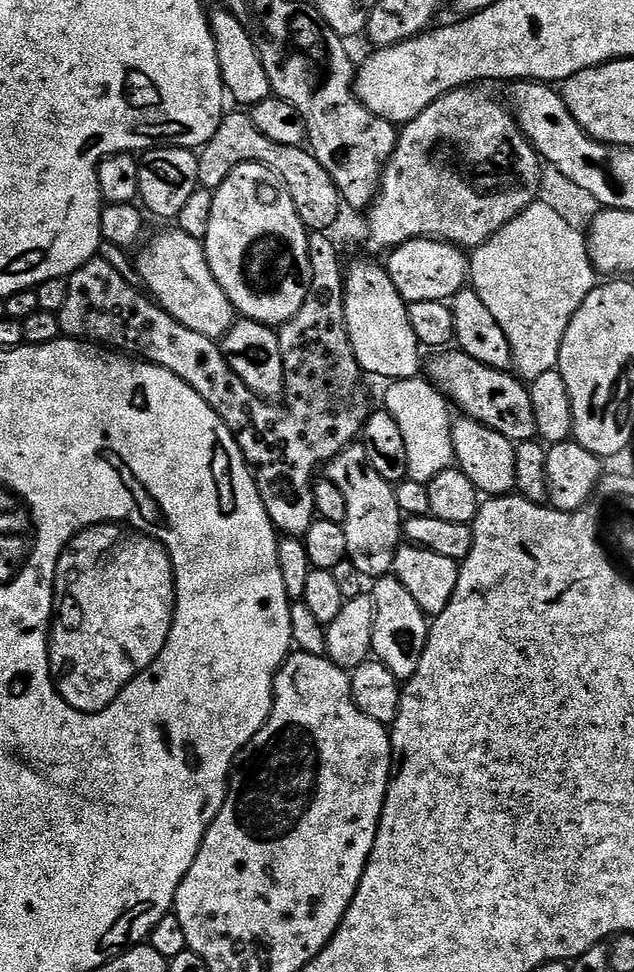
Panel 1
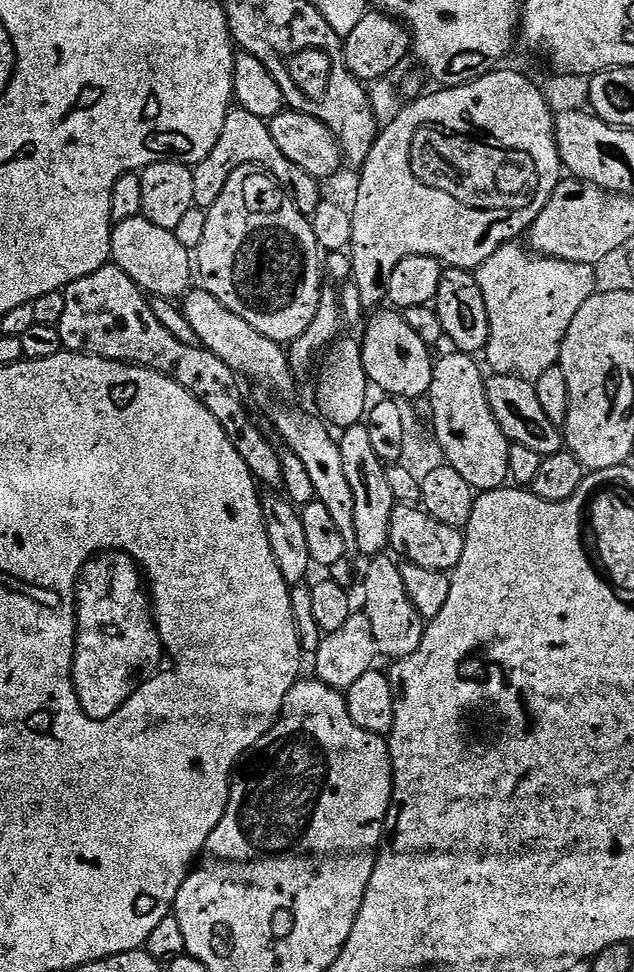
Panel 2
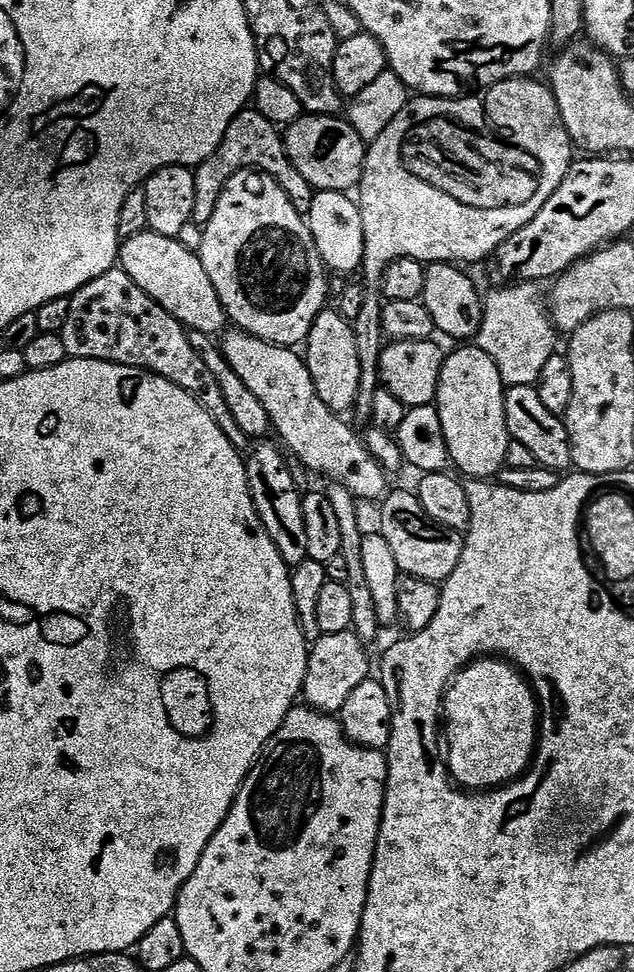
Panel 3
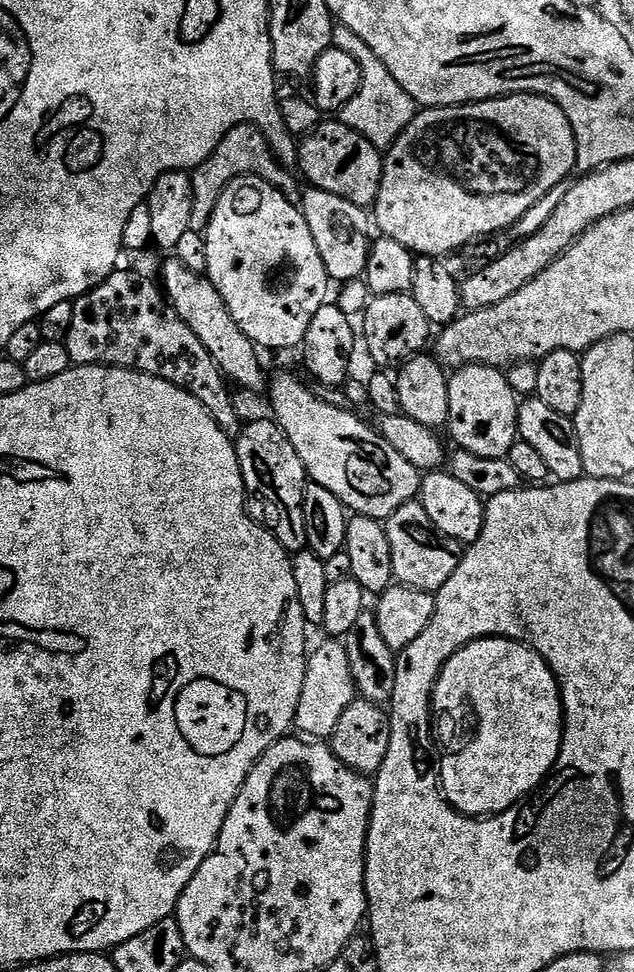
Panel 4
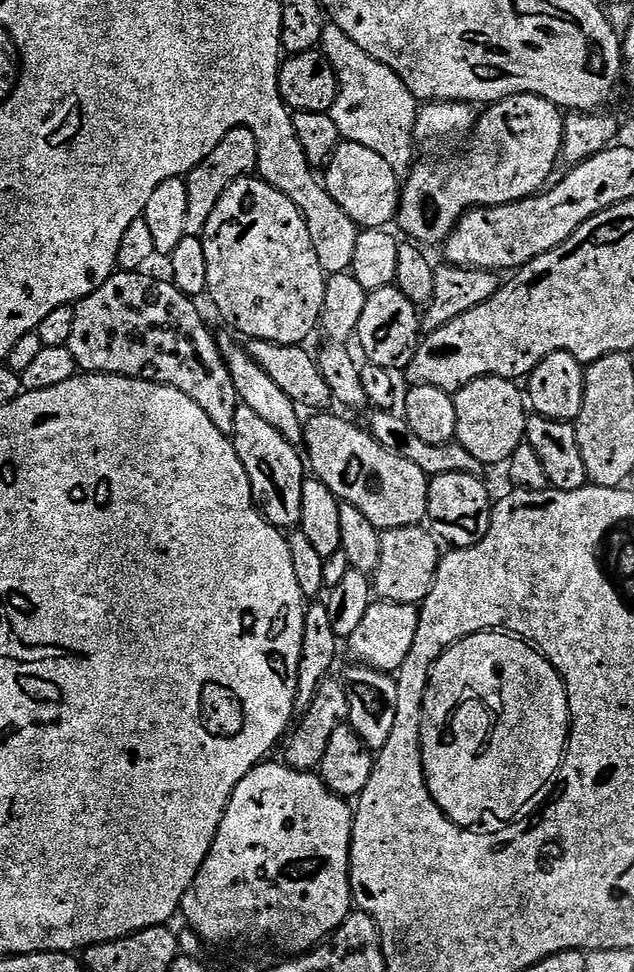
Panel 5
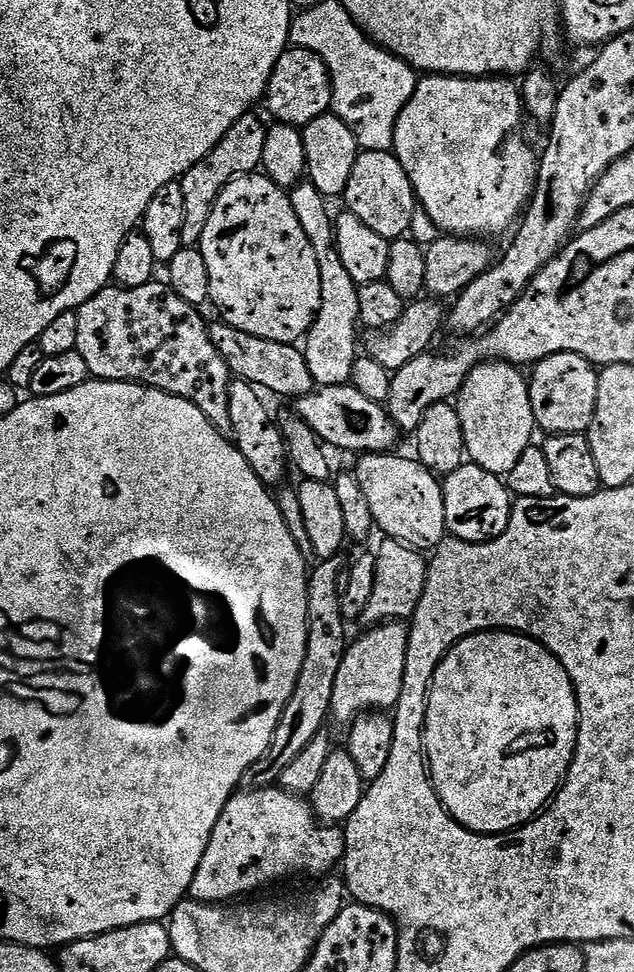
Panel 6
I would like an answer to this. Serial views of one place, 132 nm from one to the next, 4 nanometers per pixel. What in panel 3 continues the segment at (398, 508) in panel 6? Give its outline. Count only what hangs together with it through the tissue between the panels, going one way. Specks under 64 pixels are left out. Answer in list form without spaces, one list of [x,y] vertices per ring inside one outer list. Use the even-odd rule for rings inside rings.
[[[239,330],[225,331],[222,339],[224,339],[224,342],[222,340],[222,351],[226,362],[233,367],[235,374],[242,378],[247,389],[258,398],[259,402],[262,402],[262,406],[268,411],[269,422],[275,435],[280,435],[288,443],[289,449],[287,448],[287,451],[297,461],[300,461],[309,473],[325,472],[329,476],[327,478],[329,481],[338,483],[346,490],[350,490],[360,502],[376,499],[379,501],[389,491],[389,473],[385,472],[382,465],[368,452],[361,433],[356,433],[355,430],[357,431],[357,429],[351,423],[348,425],[344,421],[346,419],[343,415],[332,412],[327,408],[326,403],[319,398],[315,392],[310,370],[305,364],[305,357],[299,351],[292,348],[282,348],[279,344],[271,344],[258,339],[256,336],[251,336],[248,332]]]

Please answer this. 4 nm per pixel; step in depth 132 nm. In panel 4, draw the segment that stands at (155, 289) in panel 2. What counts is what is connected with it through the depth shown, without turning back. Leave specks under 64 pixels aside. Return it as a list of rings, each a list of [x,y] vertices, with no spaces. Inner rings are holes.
[[[169,258],[160,276],[162,291],[177,311],[178,318],[186,322],[186,326],[190,326],[194,334],[198,334],[198,342],[202,342],[202,346],[210,350],[210,354],[219,362],[220,370],[225,377],[237,389],[240,387],[248,392],[263,393],[266,388],[266,376],[264,380],[264,364],[260,361],[261,353],[253,340],[246,338],[246,334],[242,334],[226,302],[222,302],[222,294],[218,294],[218,290],[208,280],[207,275],[194,270],[186,270],[186,266],[182,266],[180,260]]]

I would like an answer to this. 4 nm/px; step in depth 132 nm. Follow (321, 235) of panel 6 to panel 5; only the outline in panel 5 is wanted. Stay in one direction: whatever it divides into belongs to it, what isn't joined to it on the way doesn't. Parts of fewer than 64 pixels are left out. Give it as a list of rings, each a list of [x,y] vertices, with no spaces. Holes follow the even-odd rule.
[[[339,272],[328,276],[324,282],[324,310],[318,325],[319,331],[324,331],[324,345],[318,352],[318,361],[322,377],[330,388],[330,394],[337,405],[345,404],[348,408],[365,407],[368,404],[366,394],[362,390],[360,368],[354,366],[350,358],[347,344],[355,336],[358,318],[362,318],[362,306],[366,306],[368,293],[358,286],[356,279],[348,272]]]

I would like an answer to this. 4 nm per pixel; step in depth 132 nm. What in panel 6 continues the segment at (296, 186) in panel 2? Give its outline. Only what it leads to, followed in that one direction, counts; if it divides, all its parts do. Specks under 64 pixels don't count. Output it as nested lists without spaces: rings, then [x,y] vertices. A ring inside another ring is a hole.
[[[256,114],[238,118],[238,122],[230,126],[222,142],[218,142],[218,146],[214,146],[214,150],[210,150],[210,154],[206,154],[202,162],[198,162],[186,175],[180,177],[178,182],[182,186],[182,198],[186,198],[186,222],[182,226],[183,247],[195,248],[199,245],[202,230],[206,230],[206,222],[210,218],[214,202],[218,194],[222,194],[224,187],[231,180],[255,173],[259,169],[256,167],[264,164],[268,130],[269,125],[263,124]]]

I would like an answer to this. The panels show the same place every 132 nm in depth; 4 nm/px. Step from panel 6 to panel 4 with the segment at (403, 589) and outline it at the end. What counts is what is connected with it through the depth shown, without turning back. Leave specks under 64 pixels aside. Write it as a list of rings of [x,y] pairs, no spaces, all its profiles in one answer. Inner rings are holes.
[[[419,499],[406,502],[406,506],[398,506],[398,510],[388,516],[386,527],[390,538],[390,558],[394,561],[393,581],[423,592],[439,592],[450,574],[458,570],[462,545],[454,538],[446,538],[446,534],[430,522],[430,514],[426,514]]]

